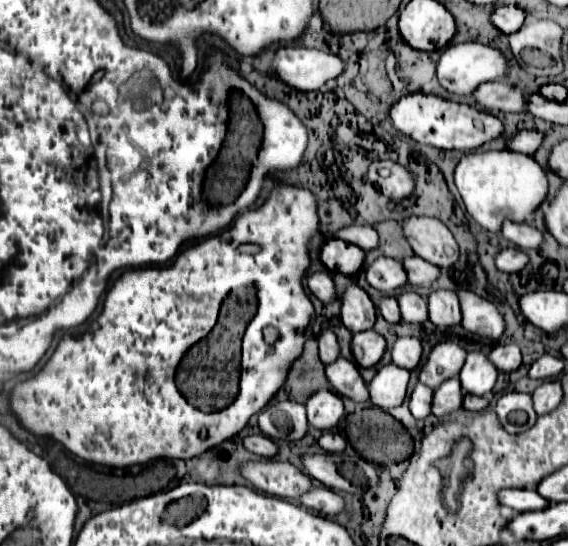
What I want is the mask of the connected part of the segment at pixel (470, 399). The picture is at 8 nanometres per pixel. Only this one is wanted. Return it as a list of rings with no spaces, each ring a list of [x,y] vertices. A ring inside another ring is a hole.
[[[465,394],[465,398],[463,398],[463,408],[465,408],[465,410],[479,412],[479,410],[483,410],[483,408],[487,408],[487,406],[489,406],[489,400],[485,400],[485,398],[481,398],[481,396]]]

